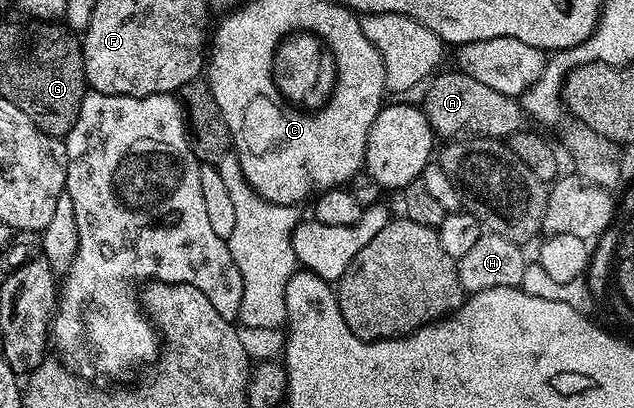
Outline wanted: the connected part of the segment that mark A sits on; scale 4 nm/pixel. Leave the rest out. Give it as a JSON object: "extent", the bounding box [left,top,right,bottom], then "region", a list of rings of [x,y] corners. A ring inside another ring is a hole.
{"extent":[424,70,524,138],"region":[[[457,70],[443,71],[429,81],[424,111],[435,137],[458,138],[471,128],[471,133],[482,138],[508,138],[523,127],[524,108],[515,97],[505,96],[484,82],[476,82],[468,74]],[[443,75],[443,76],[442,76]]]}

